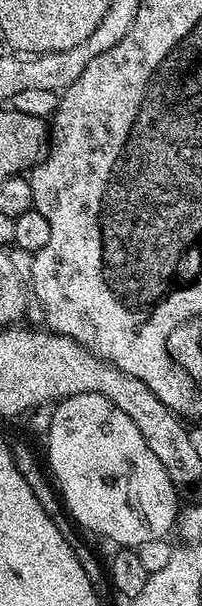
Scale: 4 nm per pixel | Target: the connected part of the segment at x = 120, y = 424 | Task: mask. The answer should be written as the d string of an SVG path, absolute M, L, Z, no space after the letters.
M77 394L71 398L63 398L54 407L50 429L45 431L44 438L53 485L69 517L83 531L86 529L94 534L103 534L104 537L118 542L114 544L122 548L137 548L148 544L148 540L166 538L169 530L171 533L175 529L180 513L179 491L172 480L168 480L164 464L160 464L152 448L144 444L140 428L136 428L128 415L116 408L116 404L99 394Z

